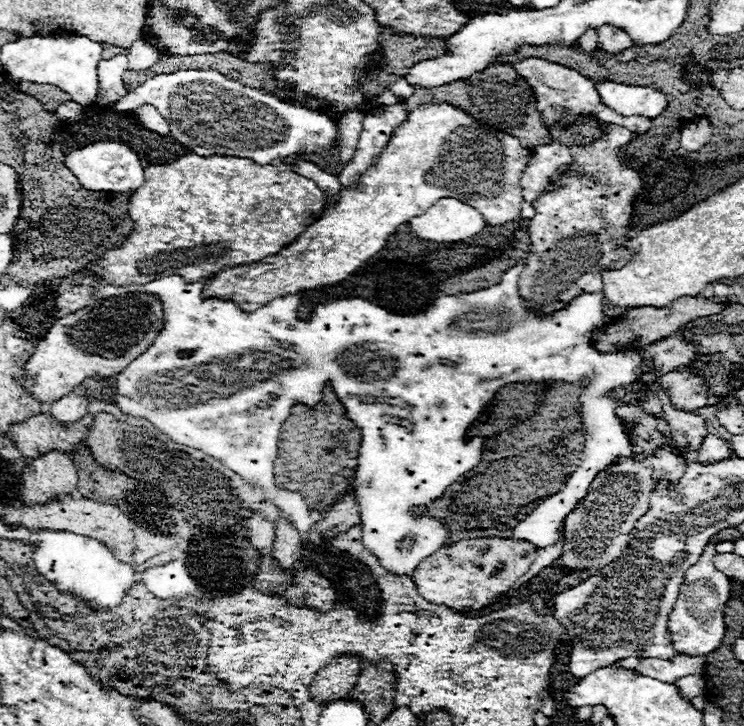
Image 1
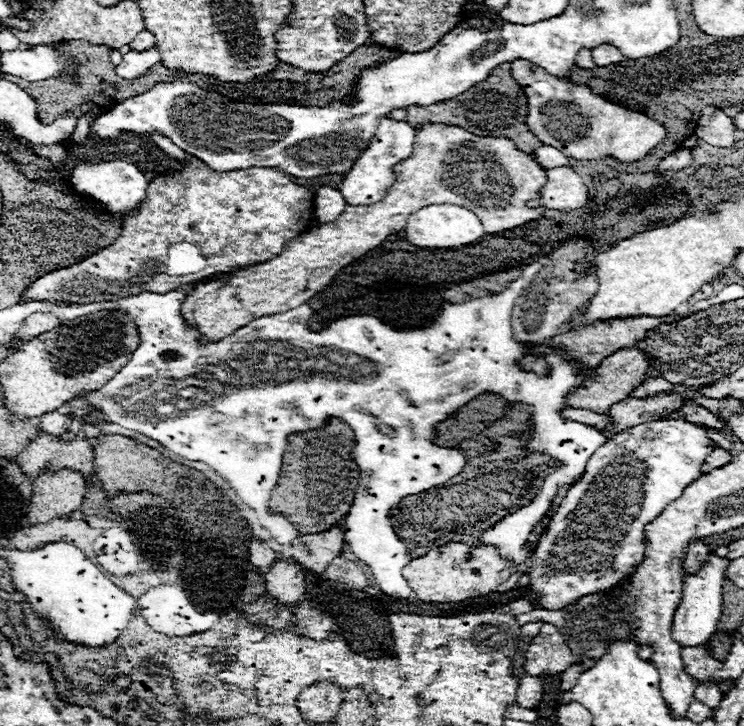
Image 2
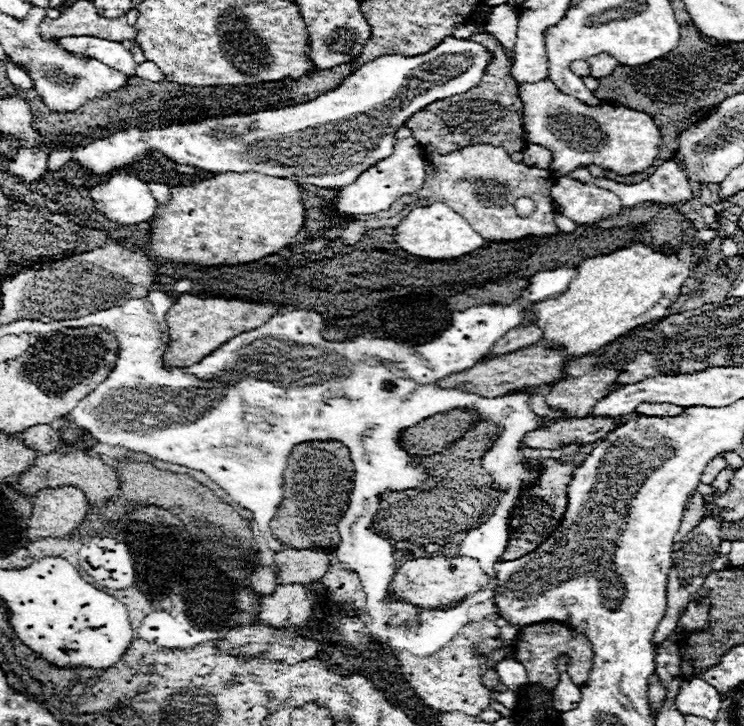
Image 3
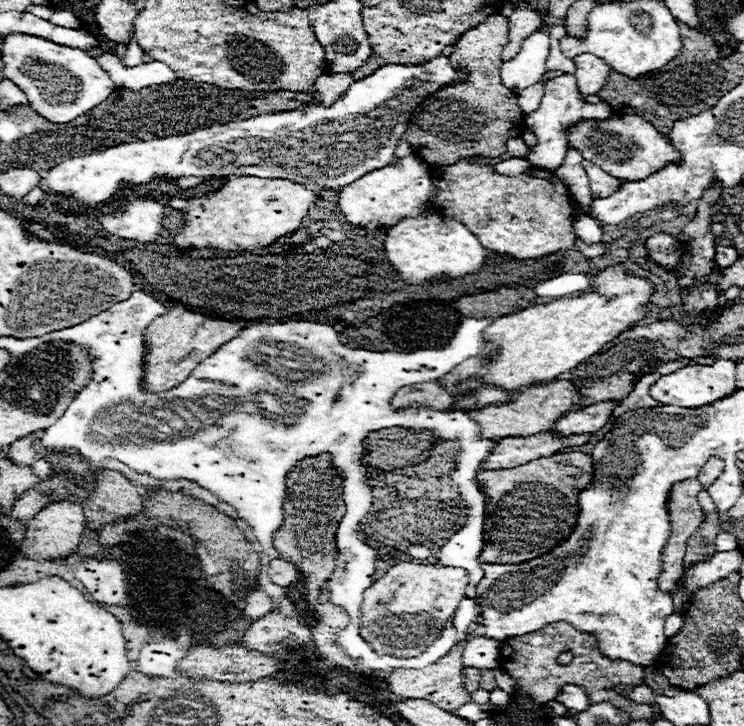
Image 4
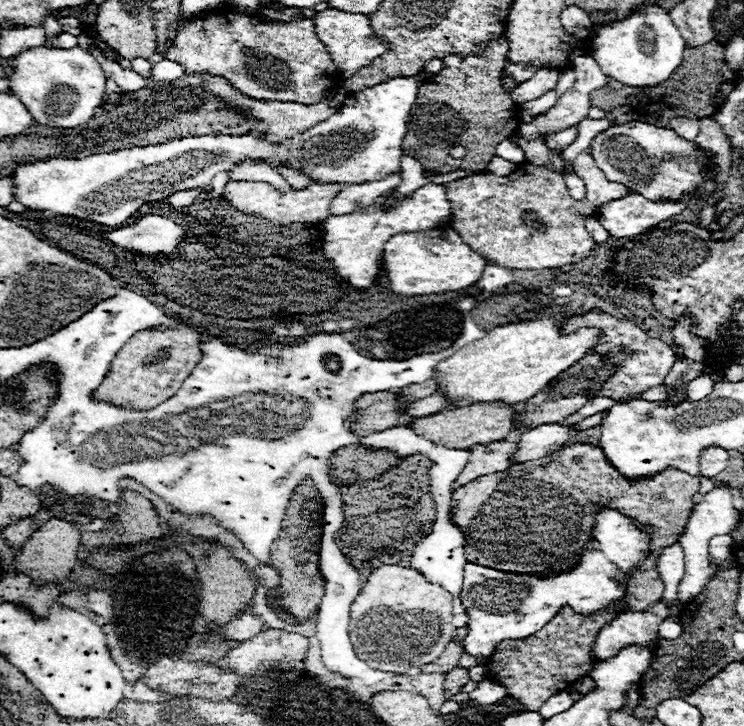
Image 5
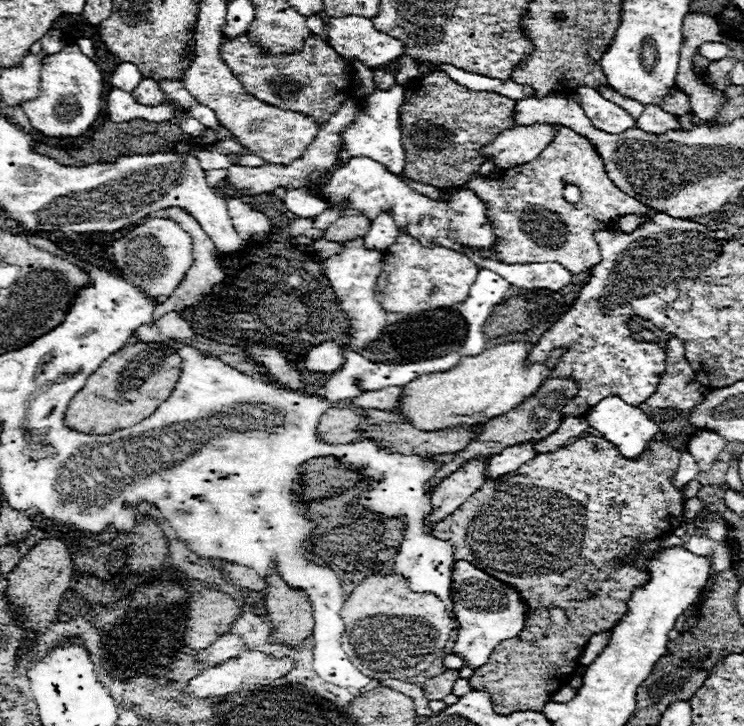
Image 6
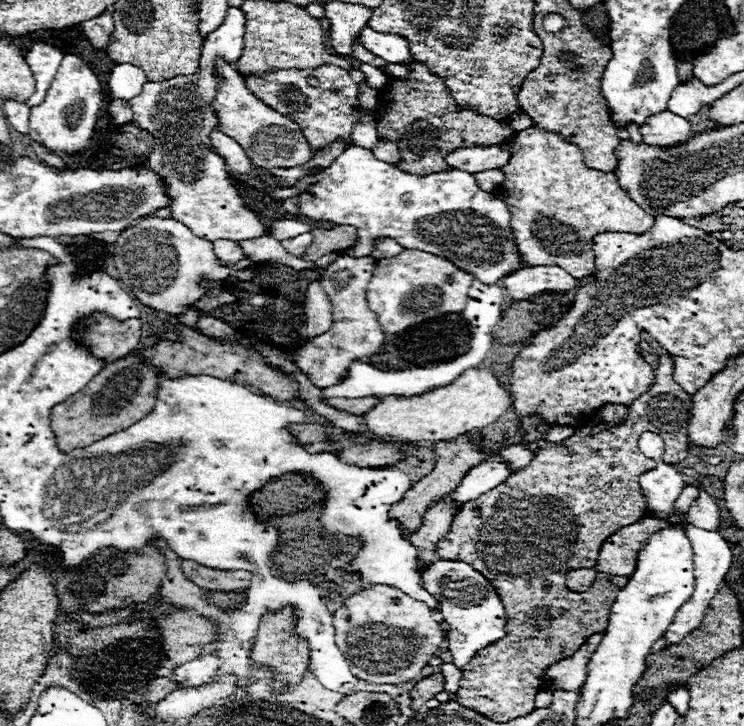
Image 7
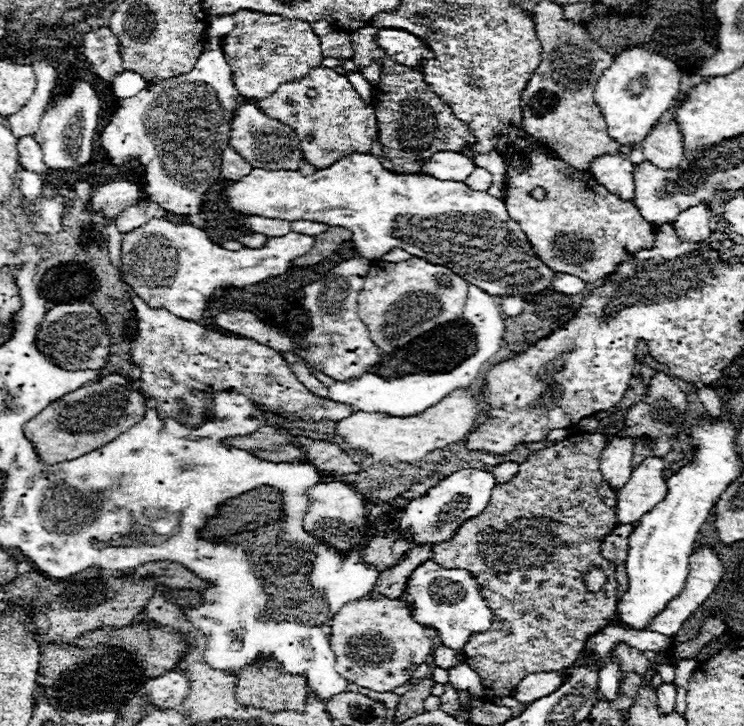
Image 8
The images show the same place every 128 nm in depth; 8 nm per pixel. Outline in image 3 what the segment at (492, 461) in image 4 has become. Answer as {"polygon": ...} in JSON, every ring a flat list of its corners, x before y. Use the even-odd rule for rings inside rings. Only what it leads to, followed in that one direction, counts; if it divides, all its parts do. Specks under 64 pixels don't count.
{"polygon":[[622,416,620,418,558,420,526,434,522,444,534,450,560,450,562,446,570,446,570,444,586,446,604,438,604,434,614,430,620,420]]}

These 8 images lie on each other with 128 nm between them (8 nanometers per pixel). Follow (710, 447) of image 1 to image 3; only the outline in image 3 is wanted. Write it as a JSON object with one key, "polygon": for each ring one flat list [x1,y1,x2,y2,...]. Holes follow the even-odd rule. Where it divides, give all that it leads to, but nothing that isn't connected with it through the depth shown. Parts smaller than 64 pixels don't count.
{"polygon":[[716,456,716,458,704,468,704,474,702,474,700,482,702,482,702,484,712,484,712,480,716,478,716,474,718,474,720,470,724,470,724,466,728,466,726,460,724,460,722,456]]}

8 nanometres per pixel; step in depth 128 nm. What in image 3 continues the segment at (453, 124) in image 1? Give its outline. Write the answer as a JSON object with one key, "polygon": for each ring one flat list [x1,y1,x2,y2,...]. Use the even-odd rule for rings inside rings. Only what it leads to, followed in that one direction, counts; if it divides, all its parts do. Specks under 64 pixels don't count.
{"polygon":[[492,144,460,148,448,156,426,156,426,162,426,180,416,194,400,198,400,202,396,202,392,210,370,216,356,216,344,226,332,226,328,232,330,240,340,238,346,246,356,244,368,228,396,228,404,214,408,214,416,206,426,206,434,202,442,202,456,210,456,214,464,216,466,222,470,222,472,228,486,240,514,242,522,238,550,238,560,234,554,222,556,206,550,198,550,188,556,184,556,178,550,170,530,168,522,162,512,162,502,148,496,148],[522,196,532,198,536,204,534,214,528,218,520,218,514,208,516,198],[184,294,176,300,176,304,166,312,166,324,170,342,162,356,168,368,184,368,200,362,204,356,208,356,212,350,220,348,230,338,238,336,240,332,248,332,252,328,258,328,262,322,272,318,280,306,276,302,250,302,250,300,228,300,228,298,198,298]]}

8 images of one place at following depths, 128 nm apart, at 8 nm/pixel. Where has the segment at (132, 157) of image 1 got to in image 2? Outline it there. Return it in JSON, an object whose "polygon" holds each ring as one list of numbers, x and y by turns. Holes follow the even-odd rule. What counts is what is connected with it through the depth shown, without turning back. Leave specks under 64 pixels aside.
{"polygon":[[102,160,102,162,78,164,70,176,70,182,78,192,102,204,108,212,120,212,126,218,134,218,138,214,140,202,146,198,146,188,148,188,144,174,134,164,128,164,122,160,114,160,114,162]]}

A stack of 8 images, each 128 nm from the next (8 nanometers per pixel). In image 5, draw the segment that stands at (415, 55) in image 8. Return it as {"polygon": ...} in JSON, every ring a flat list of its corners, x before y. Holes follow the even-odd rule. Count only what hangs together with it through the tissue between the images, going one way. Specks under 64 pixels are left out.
{"polygon":[[328,8,328,10,316,14,314,26,316,26,318,38,328,46,342,78,352,76,362,66,368,66,368,62,372,62,372,58,378,58,378,56,382,56,384,52,390,50,390,44,386,44,382,38,378,38,374,34,370,20,364,14,348,14,348,12]]}

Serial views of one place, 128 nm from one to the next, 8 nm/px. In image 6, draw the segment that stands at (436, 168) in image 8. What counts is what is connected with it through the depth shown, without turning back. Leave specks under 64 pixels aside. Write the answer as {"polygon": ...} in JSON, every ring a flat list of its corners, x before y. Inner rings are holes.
{"polygon":[[550,124,536,126,514,126,512,130,504,130,496,136,494,142,480,148,484,160,492,158,494,166,500,170,508,170,512,166,534,160,544,146,550,144,554,130]]}

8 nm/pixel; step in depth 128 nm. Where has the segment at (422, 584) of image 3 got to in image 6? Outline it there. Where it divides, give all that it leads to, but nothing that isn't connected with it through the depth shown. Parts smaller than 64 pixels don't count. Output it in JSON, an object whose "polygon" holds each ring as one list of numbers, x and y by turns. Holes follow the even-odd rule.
{"polygon":[[374,574,362,580,344,602,340,616,346,624,342,650,364,676,374,680,406,680,422,674,456,628,456,620,434,594,412,592,396,574]]}

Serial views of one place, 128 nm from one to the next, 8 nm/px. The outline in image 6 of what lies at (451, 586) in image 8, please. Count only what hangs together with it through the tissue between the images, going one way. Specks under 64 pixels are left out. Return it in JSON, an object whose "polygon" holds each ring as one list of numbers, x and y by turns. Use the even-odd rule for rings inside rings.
{"polygon":[[464,560,452,566,452,604,458,620,458,638,452,650,474,670,488,662,488,656,502,640,518,636,524,628,524,604,518,592]]}

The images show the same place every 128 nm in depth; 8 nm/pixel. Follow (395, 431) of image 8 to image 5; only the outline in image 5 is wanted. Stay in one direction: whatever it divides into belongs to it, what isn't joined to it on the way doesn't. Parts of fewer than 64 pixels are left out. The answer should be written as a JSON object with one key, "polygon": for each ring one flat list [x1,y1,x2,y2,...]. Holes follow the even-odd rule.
{"polygon":[[554,312,554,320,528,320,492,328,486,338,468,344,436,366,434,378,438,382,438,392,446,394,452,408,482,402,502,402,510,406,530,400,542,386,556,378,556,374,584,358,602,334,600,330,584,328,570,336,560,336,558,328,564,320,560,312]]}

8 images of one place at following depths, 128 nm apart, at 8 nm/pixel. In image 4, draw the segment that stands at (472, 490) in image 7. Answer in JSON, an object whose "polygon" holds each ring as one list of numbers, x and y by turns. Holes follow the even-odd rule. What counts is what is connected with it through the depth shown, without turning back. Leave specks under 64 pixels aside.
{"polygon":[[600,402,596,406,582,408,578,412,570,412,550,428,552,432,560,436,572,436,572,434,590,434,600,430,610,420,610,410,616,402]]}

